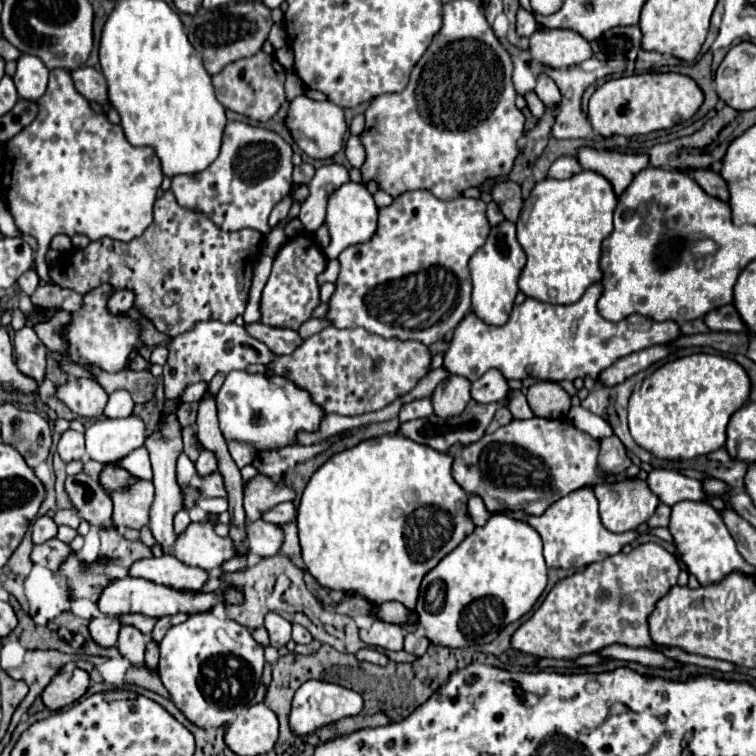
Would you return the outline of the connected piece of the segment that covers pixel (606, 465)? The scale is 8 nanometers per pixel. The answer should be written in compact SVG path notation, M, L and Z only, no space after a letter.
M608 436L600 440L600 470L604 474L624 474L628 470L628 466L632 464L632 460L626 454L624 444L616 438L616 436Z

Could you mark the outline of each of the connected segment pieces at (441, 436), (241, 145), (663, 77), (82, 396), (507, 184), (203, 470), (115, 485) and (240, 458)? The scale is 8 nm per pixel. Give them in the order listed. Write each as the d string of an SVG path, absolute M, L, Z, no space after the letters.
M470 400L468 402L468 408L460 414L460 416L452 416L452 418L438 418L436 414L428 416L428 418L418 418L418 420L410 420L410 422L404 422L400 426L400 432L414 440L414 442L420 442L420 444L426 444L438 452L446 452L452 444L462 444L462 446L468 446L468 444L474 444L476 440L480 440L490 424L490 420L494 418L494 412L498 410L498 402L490 402L490 404L480 404L480 402L474 402Z
M228 122L222 136L220 156L202 172L180 174L172 178L172 192L180 206L194 208L210 216L210 220L226 232L254 228L262 234L270 232L268 216L272 208L288 196L292 184L292 148L276 132L250 126L244 122Z
M674 72L634 74L602 84L590 98L588 118L592 128L600 136L640 136L654 130L672 128L684 120L690 120L704 102L700 86L690 78Z
M70 378L66 384L56 386L56 396L74 414L84 418L102 416L108 394L94 378Z
M502 180L502 182L496 182L492 186L490 194L492 194L492 200L500 206L502 214L508 220L516 222L518 214L520 214L520 208L524 204L522 194L520 194L520 186L516 182L512 182L512 180Z
M202 450L202 452L200 452L200 458L196 460L196 470L198 470L200 476L206 476L206 474L216 472L218 466L216 466L216 456L214 456L214 452Z
M108 466L100 474L100 484L104 490L124 490L130 482L134 482L134 476L118 466Z
M232 440L228 444L228 450L230 450L232 460L236 462L238 468L244 468L246 464L252 464L252 460L256 458L256 448L252 444L240 444L238 440Z

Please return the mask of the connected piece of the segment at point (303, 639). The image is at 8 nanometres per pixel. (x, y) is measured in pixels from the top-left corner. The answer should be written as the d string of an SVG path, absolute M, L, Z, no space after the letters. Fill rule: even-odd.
M294 624L292 626L292 640L296 644L310 644L312 642L312 636L310 636L310 632L306 628L302 628L300 624Z

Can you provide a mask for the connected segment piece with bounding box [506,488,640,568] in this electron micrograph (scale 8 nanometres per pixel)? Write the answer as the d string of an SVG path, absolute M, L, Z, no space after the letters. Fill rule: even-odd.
M580 488L556 504L552 504L542 516L526 516L524 512L506 512L512 518L528 522L544 540L544 558L550 568L582 568L592 562L604 560L608 556L618 554L626 544L634 542L640 534L634 532L624 532L624 534L614 534L606 530L600 522L598 514L598 500L594 496L592 488Z

